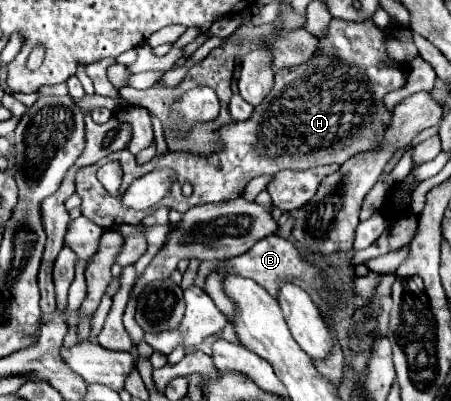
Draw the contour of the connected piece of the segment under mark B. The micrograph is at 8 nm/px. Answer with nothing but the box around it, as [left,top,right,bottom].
[204,235,316,321]

